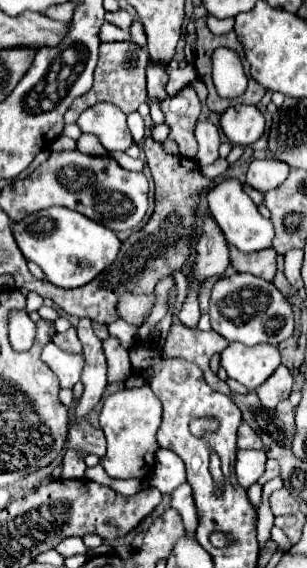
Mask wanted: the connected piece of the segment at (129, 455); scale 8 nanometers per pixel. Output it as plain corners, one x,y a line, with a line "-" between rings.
145,384
141,388
123,388
105,398
101,410
101,430
107,438
107,454
101,458
101,466
105,472
115,478
131,478
131,476
147,476
151,466
155,464
155,454
161,448
157,444
155,432
161,424
161,402

